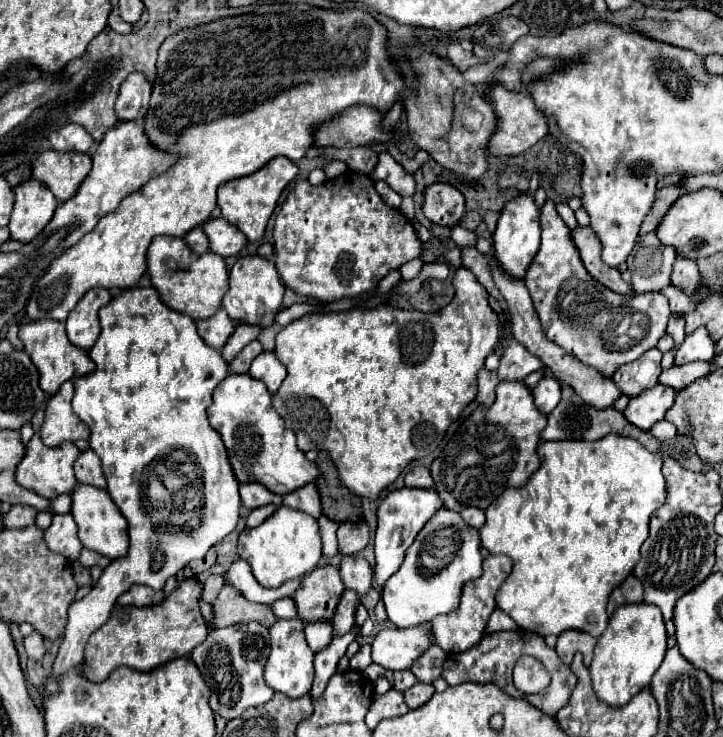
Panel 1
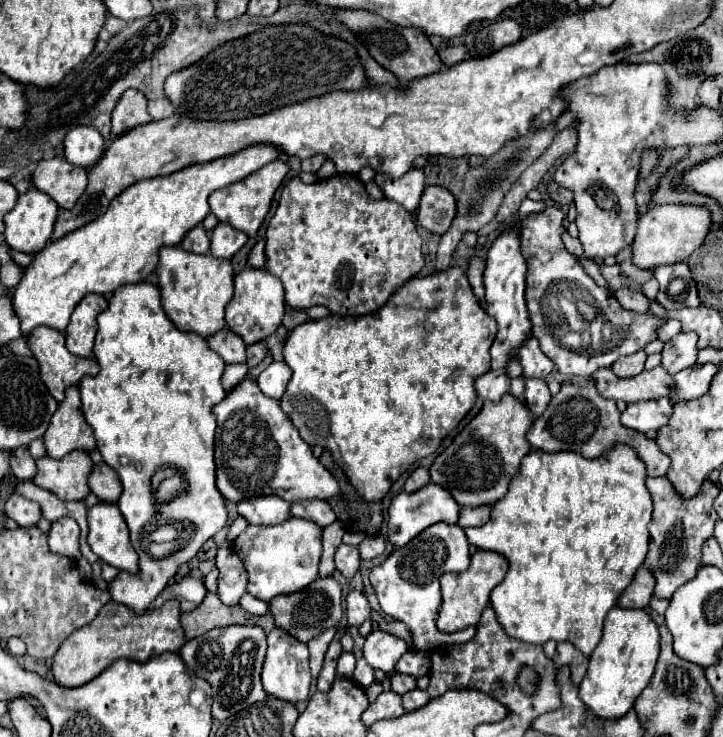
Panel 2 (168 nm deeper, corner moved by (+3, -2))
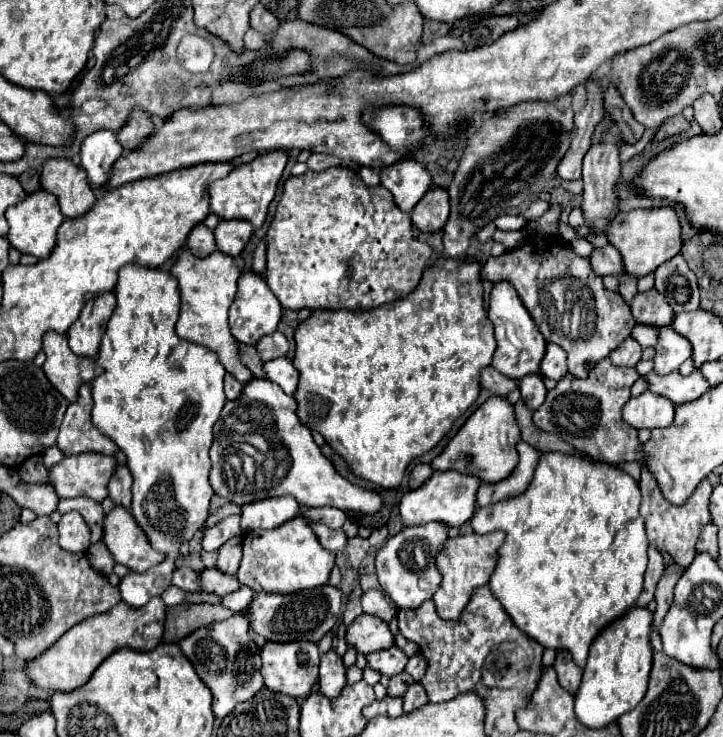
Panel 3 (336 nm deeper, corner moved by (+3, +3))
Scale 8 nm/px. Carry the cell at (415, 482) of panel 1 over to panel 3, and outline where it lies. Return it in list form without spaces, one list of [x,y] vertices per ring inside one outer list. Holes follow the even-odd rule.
[[[417,463],[417,465],[411,469],[411,475],[409,475],[409,487],[411,487],[411,489],[417,489],[419,485],[423,485],[423,483],[431,477],[431,473],[433,473],[431,465],[427,465],[427,463]]]

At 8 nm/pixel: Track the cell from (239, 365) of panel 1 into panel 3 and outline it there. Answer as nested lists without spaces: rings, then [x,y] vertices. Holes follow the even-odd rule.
[[[275,331],[275,333],[265,335],[263,339],[259,339],[255,347],[259,351],[261,361],[271,361],[271,359],[277,359],[277,357],[285,357],[287,355],[289,341],[279,331]]]

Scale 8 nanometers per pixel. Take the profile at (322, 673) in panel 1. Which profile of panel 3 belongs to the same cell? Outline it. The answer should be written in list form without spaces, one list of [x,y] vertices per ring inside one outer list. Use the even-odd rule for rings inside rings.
[[[335,649],[321,655],[321,669],[319,669],[319,691],[327,697],[337,697],[339,689],[345,685],[345,665],[343,659],[335,653]]]

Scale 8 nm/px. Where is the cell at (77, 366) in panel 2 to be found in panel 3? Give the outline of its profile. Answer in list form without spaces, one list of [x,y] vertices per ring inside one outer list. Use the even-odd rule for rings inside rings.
[[[55,331],[43,335],[43,353],[47,355],[43,371],[67,401],[75,401],[81,383],[91,383],[103,373],[95,359],[75,355],[67,345],[67,337]]]

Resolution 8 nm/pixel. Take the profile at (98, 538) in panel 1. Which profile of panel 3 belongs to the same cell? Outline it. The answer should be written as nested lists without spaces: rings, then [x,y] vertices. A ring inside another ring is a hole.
[[[115,505],[103,519],[103,543],[111,551],[113,559],[131,571],[147,571],[163,561],[163,555],[151,549],[131,513],[119,505]]]

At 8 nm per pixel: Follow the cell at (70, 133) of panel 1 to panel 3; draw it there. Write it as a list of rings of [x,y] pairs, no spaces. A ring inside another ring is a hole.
[[[95,131],[81,143],[81,165],[87,171],[93,189],[99,189],[107,179],[107,169],[121,157],[123,147],[117,143],[111,131]]]

